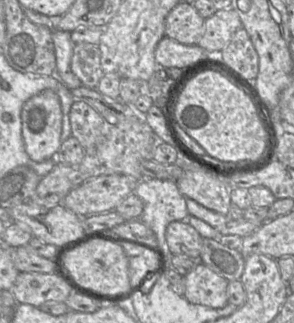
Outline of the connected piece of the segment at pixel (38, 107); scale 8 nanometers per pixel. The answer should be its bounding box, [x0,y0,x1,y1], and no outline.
[21,89,62,162]

